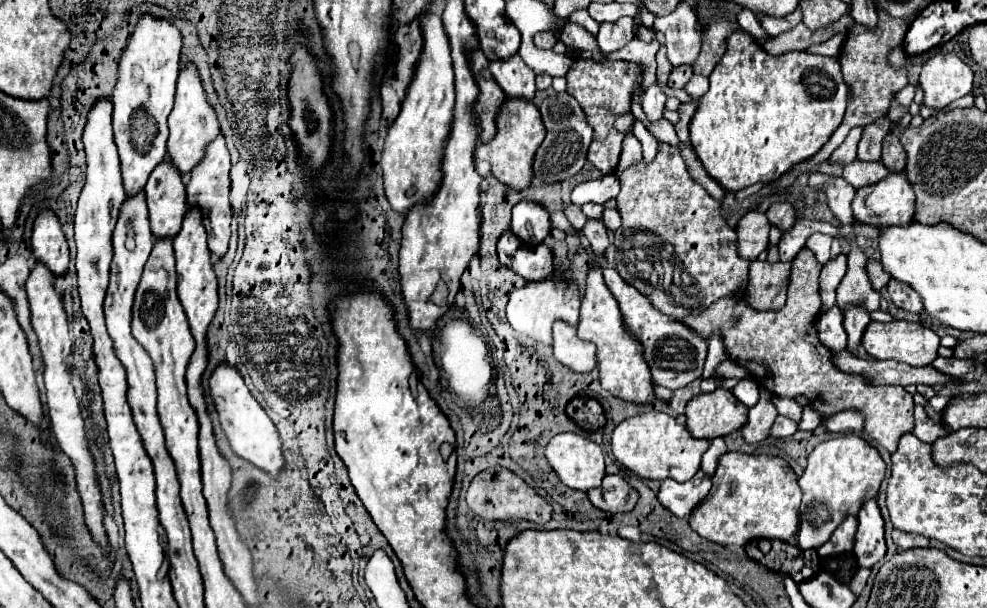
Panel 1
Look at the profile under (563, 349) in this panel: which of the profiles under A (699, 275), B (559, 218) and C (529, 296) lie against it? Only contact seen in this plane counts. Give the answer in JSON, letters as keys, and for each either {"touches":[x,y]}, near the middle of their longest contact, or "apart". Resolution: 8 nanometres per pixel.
{"A":"apart","B":"apart","C":{"touches":[555,324]}}

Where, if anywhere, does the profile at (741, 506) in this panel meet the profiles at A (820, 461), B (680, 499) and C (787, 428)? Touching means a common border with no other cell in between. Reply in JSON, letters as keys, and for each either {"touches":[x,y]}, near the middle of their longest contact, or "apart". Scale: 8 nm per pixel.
{"A":{"touches":[799,508]},"B":{"touches":[704,498]},"C":"apart"}

